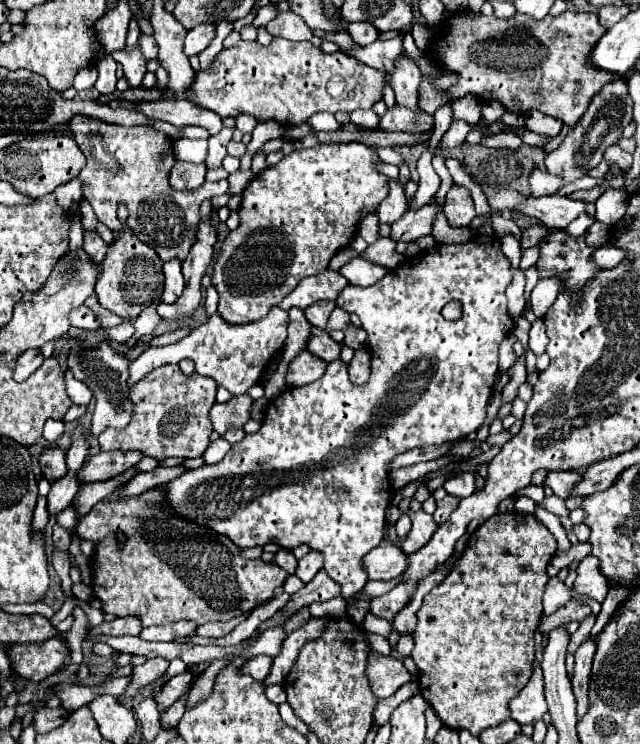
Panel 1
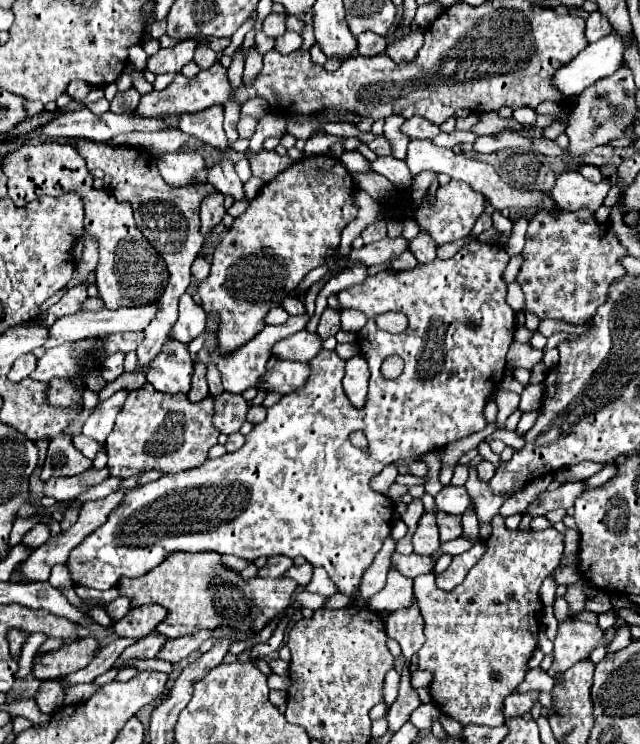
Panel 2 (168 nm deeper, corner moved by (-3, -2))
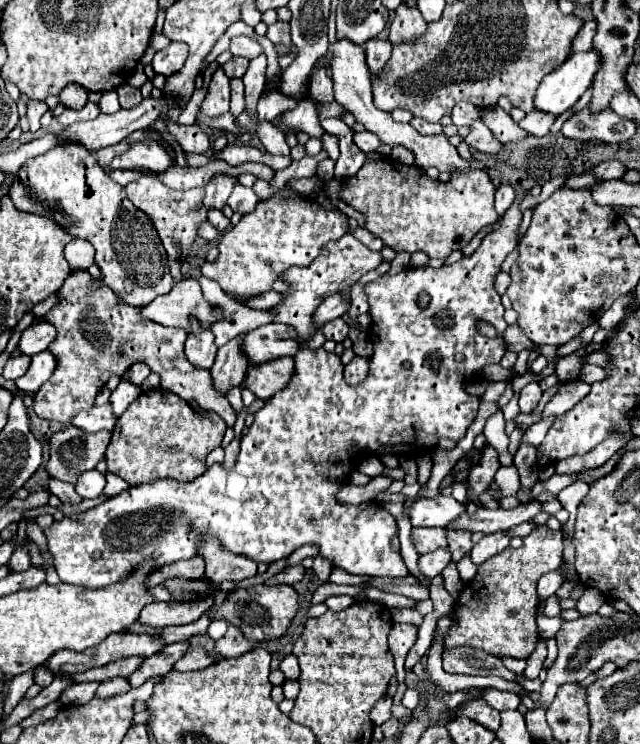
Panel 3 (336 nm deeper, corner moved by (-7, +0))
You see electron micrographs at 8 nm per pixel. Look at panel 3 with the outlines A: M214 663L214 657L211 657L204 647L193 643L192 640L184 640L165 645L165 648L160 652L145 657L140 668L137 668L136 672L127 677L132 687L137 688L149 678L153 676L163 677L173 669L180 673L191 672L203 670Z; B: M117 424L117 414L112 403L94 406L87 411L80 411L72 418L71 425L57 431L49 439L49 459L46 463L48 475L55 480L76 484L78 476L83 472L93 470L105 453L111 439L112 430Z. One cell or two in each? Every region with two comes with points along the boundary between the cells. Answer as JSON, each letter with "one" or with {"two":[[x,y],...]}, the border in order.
{"A":{"two":[[193,643],[187,648],[186,653],[173,668]]},"B":{"two":[[71,425],[76,425],[90,432],[106,430],[110,433]]}}

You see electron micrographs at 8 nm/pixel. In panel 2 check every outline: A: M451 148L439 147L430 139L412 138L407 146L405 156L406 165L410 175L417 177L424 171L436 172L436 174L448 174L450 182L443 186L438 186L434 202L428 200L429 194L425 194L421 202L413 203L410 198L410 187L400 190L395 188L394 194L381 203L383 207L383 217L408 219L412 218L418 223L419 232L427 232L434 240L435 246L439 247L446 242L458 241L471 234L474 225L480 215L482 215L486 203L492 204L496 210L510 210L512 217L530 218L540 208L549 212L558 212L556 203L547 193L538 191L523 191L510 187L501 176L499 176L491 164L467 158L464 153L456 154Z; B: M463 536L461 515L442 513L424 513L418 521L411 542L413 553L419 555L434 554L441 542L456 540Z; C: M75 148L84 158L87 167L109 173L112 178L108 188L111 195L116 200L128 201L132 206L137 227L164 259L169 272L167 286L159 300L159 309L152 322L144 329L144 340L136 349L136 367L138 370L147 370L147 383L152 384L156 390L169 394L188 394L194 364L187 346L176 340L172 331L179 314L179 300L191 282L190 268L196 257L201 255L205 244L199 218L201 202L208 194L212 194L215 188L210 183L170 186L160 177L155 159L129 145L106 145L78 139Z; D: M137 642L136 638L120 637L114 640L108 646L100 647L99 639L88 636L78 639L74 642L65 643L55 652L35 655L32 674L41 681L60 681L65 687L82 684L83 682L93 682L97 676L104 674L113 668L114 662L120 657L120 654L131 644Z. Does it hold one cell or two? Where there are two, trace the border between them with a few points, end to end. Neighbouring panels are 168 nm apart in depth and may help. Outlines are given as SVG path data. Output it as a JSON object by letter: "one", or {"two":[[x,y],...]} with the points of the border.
{"A":{"two":[[451,179],[467,183],[487,201]]},"B":{"two":[[434,514],[438,538],[441,541]]},"C":{"two":[[171,333],[153,358],[147,371]]},"D":{"two":[[101,648],[84,667],[66,674],[60,680]]}}

